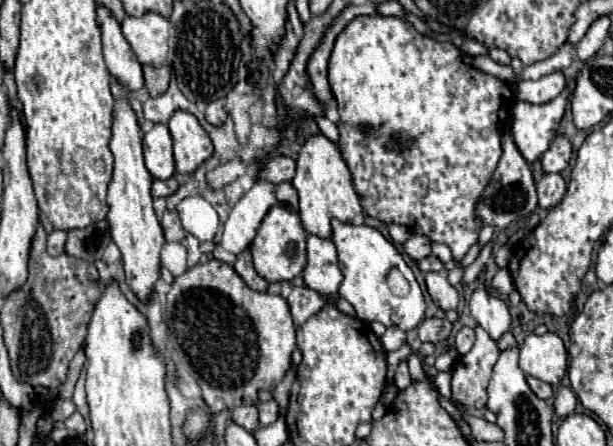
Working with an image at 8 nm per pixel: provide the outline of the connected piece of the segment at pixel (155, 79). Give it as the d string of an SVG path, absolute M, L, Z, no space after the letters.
M149 64L143 66L143 76L145 76L145 84L149 88L149 94L151 96L159 96L167 90L167 84L169 84L169 66L167 64L161 64L161 68L153 68Z

